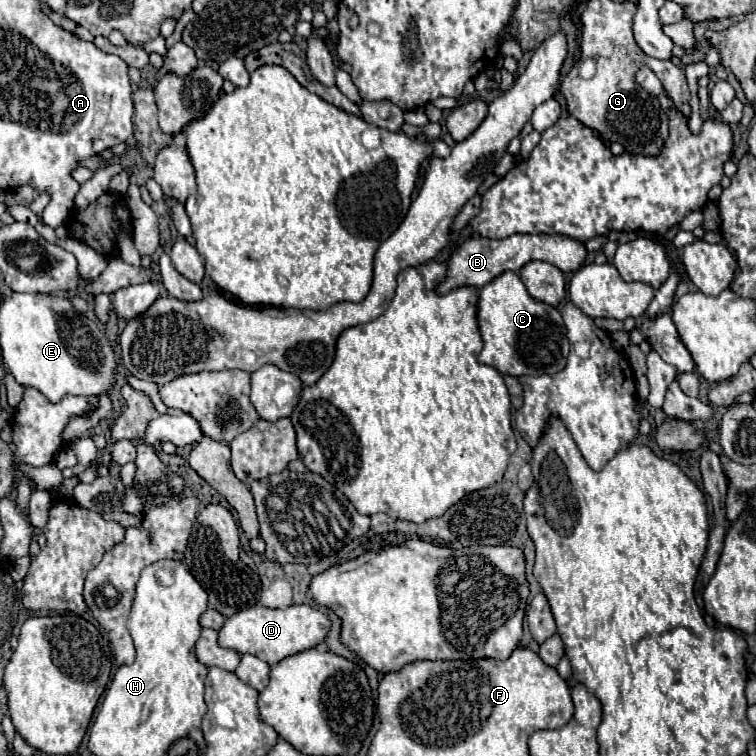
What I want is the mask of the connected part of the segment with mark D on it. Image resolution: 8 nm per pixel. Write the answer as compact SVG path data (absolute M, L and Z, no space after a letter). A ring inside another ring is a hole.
M255 605L231 615L225 625L219 629L219 645L233 649L241 655L255 655L269 665L279 663L281 659L301 653L305 649L317 647L325 641L331 631L331 619L327 613L309 607L309 605L289 605L287 609L269 609L263 605Z

